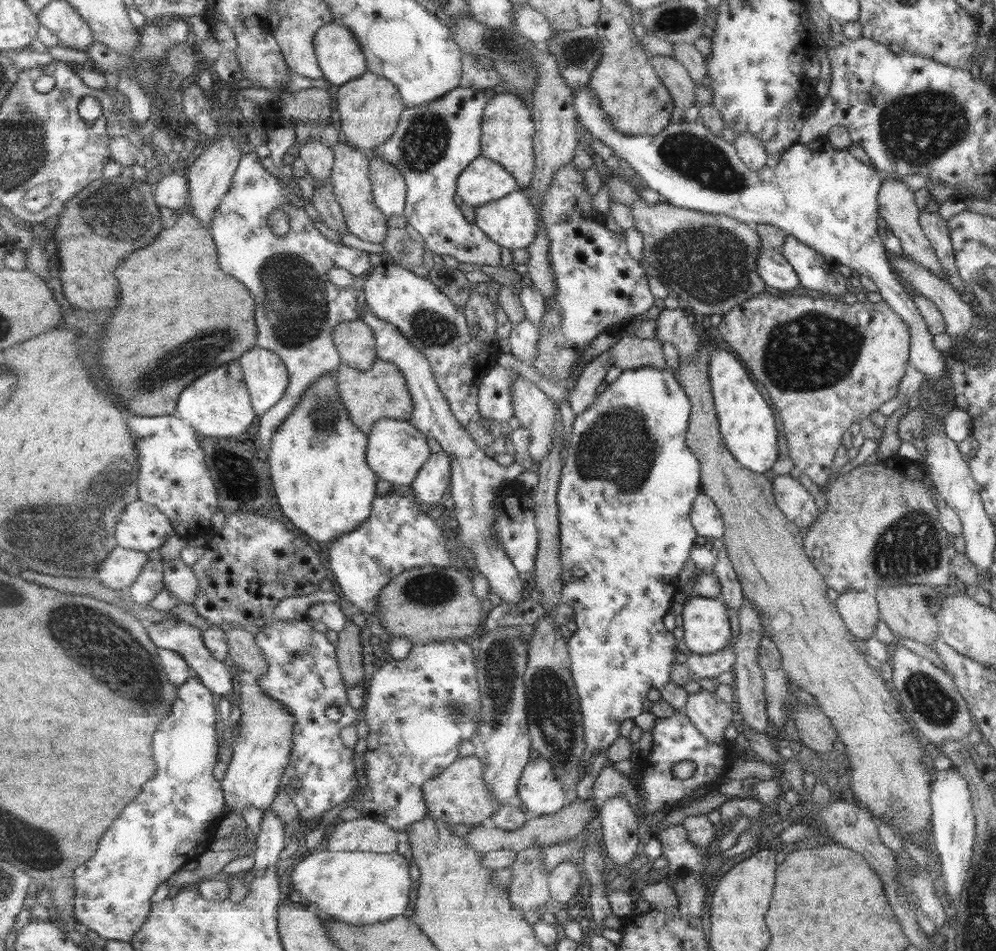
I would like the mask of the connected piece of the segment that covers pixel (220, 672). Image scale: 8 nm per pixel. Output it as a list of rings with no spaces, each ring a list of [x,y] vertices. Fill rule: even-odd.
[[[166,620],[146,624],[146,629],[150,637],[158,648],[167,648],[179,652],[185,661],[192,666],[193,672],[207,685],[216,695],[231,698],[233,688],[233,673],[229,672],[229,667],[225,666],[225,662],[214,658],[213,654],[206,648],[204,641],[204,632],[201,629],[182,622],[181,620]]]

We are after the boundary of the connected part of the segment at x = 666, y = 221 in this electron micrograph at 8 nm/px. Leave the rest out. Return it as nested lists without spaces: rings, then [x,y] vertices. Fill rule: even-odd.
[[[615,171],[604,179],[603,186],[609,189],[613,203],[620,202],[628,206],[635,219],[634,232],[643,235],[644,264],[651,272],[663,274],[663,285],[670,292],[681,298],[690,313],[699,313],[705,317],[712,314],[723,315],[731,308],[743,303],[746,299],[754,298],[763,291],[764,282],[756,272],[757,256],[759,255],[759,237],[752,226],[747,226],[735,217],[715,213],[681,208],[669,202],[647,204],[641,197],[641,192],[635,190],[629,182],[621,180]]]

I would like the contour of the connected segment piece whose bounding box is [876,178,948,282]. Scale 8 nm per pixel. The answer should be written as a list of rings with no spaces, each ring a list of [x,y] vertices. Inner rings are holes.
[[[881,178],[881,185],[876,195],[878,216],[886,222],[887,230],[899,239],[903,257],[911,260],[911,262],[922,265],[931,274],[948,282],[944,268],[941,268],[939,260],[937,260],[935,253],[930,247],[929,241],[927,241],[923,231],[920,229],[918,223],[920,209],[915,205],[913,195],[905,183],[896,181],[895,179]]]

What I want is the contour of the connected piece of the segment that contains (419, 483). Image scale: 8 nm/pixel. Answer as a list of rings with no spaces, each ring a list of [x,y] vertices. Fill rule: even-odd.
[[[445,449],[433,453],[412,484],[416,498],[439,512],[439,502],[452,485],[452,467],[451,457]]]

